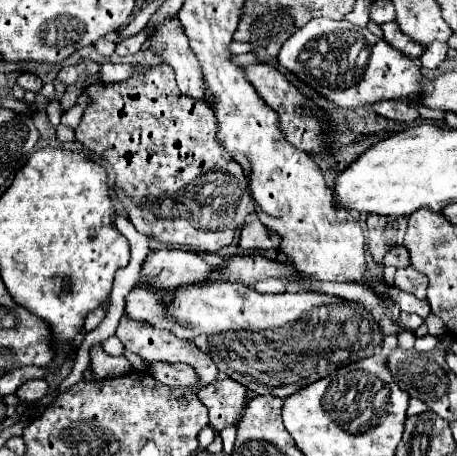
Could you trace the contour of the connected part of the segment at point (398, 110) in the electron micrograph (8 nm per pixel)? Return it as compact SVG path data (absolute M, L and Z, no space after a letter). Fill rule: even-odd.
M378 101L372 105L372 109L386 117L386 119L394 119L394 121L404 121L404 123L412 123L418 119L418 111L404 103L404 101Z

